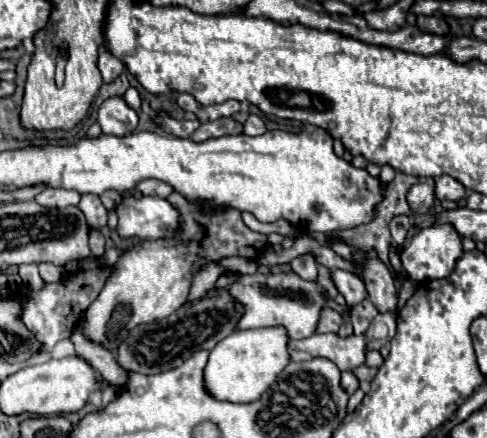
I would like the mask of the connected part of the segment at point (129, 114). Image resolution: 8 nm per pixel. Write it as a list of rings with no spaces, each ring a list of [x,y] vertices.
[[[112,96],[102,102],[98,110],[98,124],[102,126],[104,134],[126,136],[134,132],[138,124],[138,114],[126,104],[124,96]]]

